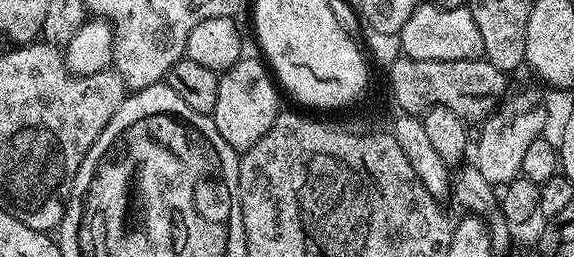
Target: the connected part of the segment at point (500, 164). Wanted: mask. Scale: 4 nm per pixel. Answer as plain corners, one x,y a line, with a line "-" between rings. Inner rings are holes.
510,92
501,104
480,122
481,134
475,137
475,148
471,153
472,164
483,174
483,179
494,187
503,187
521,176
523,158
530,143
545,130
545,109
529,93
-
477,145
477,150
476,149

